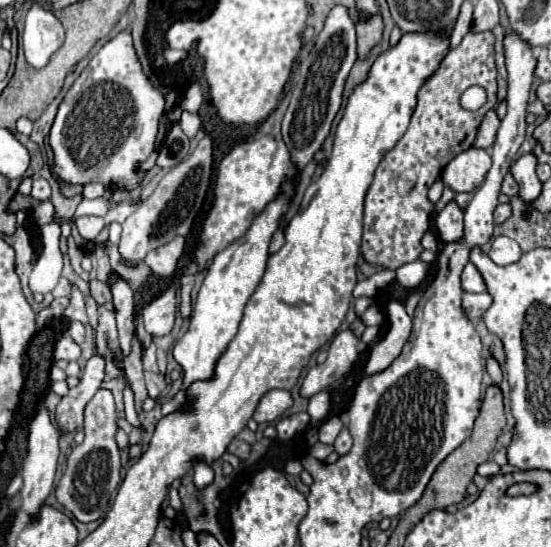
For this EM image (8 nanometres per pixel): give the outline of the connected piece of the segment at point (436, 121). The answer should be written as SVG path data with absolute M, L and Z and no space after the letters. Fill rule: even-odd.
M469 32L419 88L417 106L409 128L403 138L389 152L385 152L377 166L375 180L365 196L361 254L367 264L395 270L405 262L417 260L423 252L421 238L429 228L429 216L433 212L427 190L441 178L441 170L449 164L451 156L473 146L485 112L497 104L497 68L493 60L493 44L493 32ZM469 86L481 86L487 90L485 106L475 112L463 110L459 104L461 94Z

